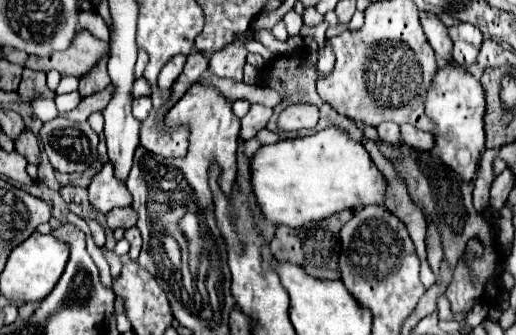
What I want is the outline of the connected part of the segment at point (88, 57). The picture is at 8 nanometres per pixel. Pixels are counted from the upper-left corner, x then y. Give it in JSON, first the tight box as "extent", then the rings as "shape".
{"extent":[27,31,107,77],"shape":[[[79,31],[73,39],[73,45],[67,51],[57,51],[51,57],[35,57],[27,59],[27,67],[35,71],[59,71],[61,75],[83,77],[87,75],[95,63],[107,55],[107,43],[95,39],[89,31]]]}

